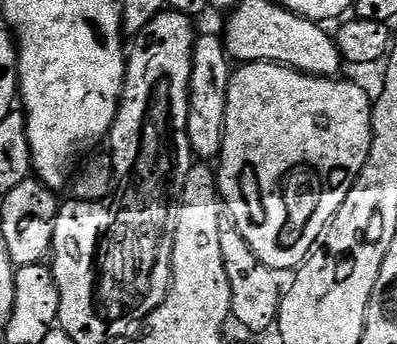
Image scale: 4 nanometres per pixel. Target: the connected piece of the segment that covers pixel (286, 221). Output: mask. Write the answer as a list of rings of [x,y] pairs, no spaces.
[[[248,62],[239,65],[230,75],[228,84],[228,100],[226,101],[226,131],[222,133],[222,152],[220,161],[216,166],[216,181],[218,193],[228,211],[228,218],[232,221],[233,229],[248,240],[252,252],[260,256],[264,264],[268,264],[274,271],[297,271],[298,267],[306,261],[311,250],[318,242],[318,237],[324,228],[336,216],[340,204],[344,204],[344,196],[358,179],[358,173],[364,168],[366,157],[370,151],[370,108],[371,95],[366,95],[354,82],[338,82],[334,78],[316,78],[313,74],[302,74],[298,70],[291,70],[288,66],[280,66],[276,62]]]

